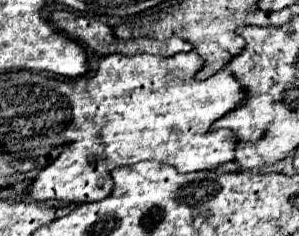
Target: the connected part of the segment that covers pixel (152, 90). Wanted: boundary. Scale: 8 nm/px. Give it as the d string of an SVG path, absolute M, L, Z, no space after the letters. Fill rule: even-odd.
M189 51L189 53L179 53L175 57L159 57L159 55L135 55L135 57L125 57L125 55L119 55L119 53L111 53L103 59L99 59L99 67L93 75L87 75L87 77L81 77L81 81L75 81L81 83L81 91L75 93L71 91L71 95L67 95L67 105L71 105L71 121L67 121L67 129L63 129L63 145L61 145L61 153L59 157L49 163L43 171L37 173L37 177L27 185L27 197L35 199L35 201L65 201L65 203L87 203L87 201L99 201L103 197L109 195L109 171L113 167L131 167L139 161L159 161L159 163L169 163L173 165L179 173L191 173L191 171L205 171L205 169L215 169L217 165L221 163L227 163L233 159L233 149L235 149L235 135L207 135L209 133L209 127L213 121L217 121L219 117L223 117L225 113L229 113L231 109L239 107L243 103L243 87L235 81L235 77L231 75L231 71L227 69L221 69L217 75L211 75L209 79L205 81L195 81L193 75L201 69L203 65L203 59L197 57L195 51ZM85 135L95 135L95 139L99 141L99 149L93 147L93 141L89 141Z

